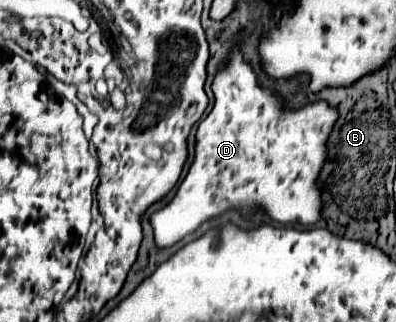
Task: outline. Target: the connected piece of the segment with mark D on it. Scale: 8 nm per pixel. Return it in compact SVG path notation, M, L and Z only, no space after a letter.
M232 52L228 68L216 74L212 92L214 108L198 124L194 162L174 200L150 220L156 246L168 248L176 244L204 220L220 216L228 208L240 208L242 214L252 208L264 208L282 224L316 224L320 220L316 176L320 174L320 164L324 164L326 138L336 120L336 110L324 102L314 102L300 110L282 110L282 102L270 90L258 86L240 52Z

